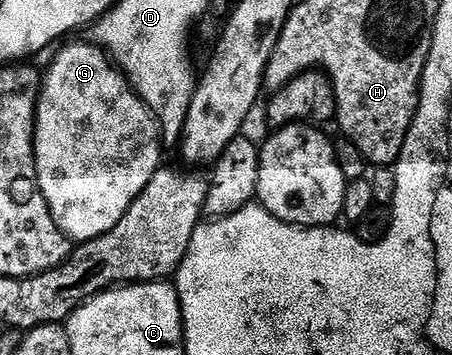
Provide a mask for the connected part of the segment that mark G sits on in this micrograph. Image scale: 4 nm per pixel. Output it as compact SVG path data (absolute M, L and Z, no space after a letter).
M77 42L74 46L59 51L57 59L50 64L49 74L47 70L43 78L41 97L37 105L37 133L35 135L37 179L41 184L41 191L51 208L53 218L61 225L61 230L77 244L89 242L92 238L98 238L107 232L111 232L111 228L115 228L115 224L119 224L119 220L123 220L123 216L127 216L131 204L135 204L135 200L143 192L143 188L147 188L151 176L155 176L155 172L160 170L163 165L163 159L161 159L161 150L163 151L161 125L158 124L157 117L153 115L153 111L142 100L140 94L133 89L130 79L114 65L110 55L100 46L86 42Z

